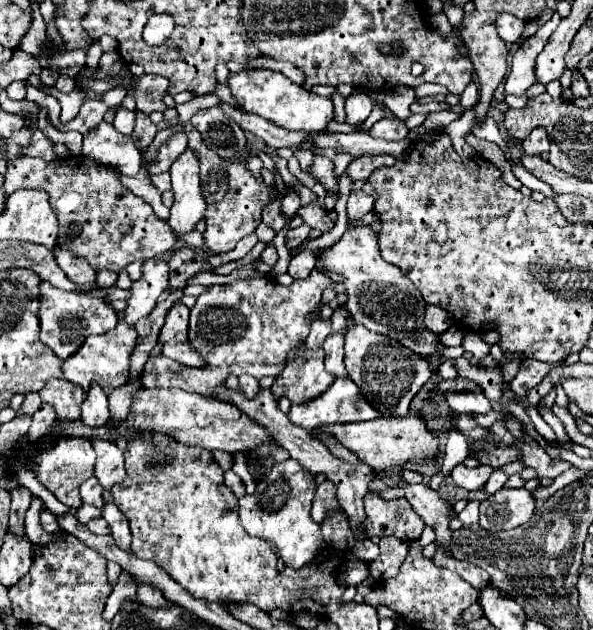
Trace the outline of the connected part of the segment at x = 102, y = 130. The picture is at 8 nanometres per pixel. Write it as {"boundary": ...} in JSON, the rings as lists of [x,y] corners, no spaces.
{"boundary":[[[106,121],[98,123],[84,135],[82,153],[98,161],[106,161],[106,165],[118,165],[124,175],[136,175],[142,161],[132,137],[118,133],[114,125],[108,125]]]}

